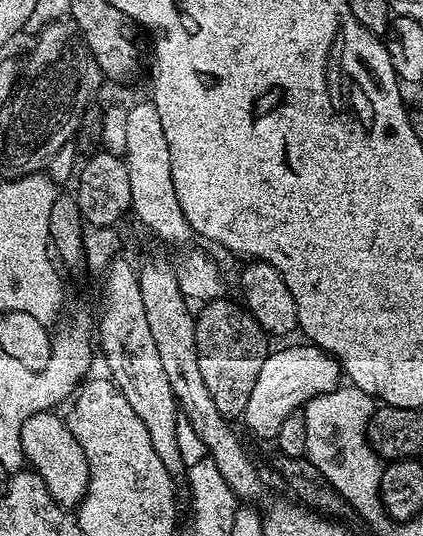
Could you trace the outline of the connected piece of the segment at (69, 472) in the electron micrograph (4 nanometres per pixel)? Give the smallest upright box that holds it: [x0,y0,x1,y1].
[21,410,89,509]

